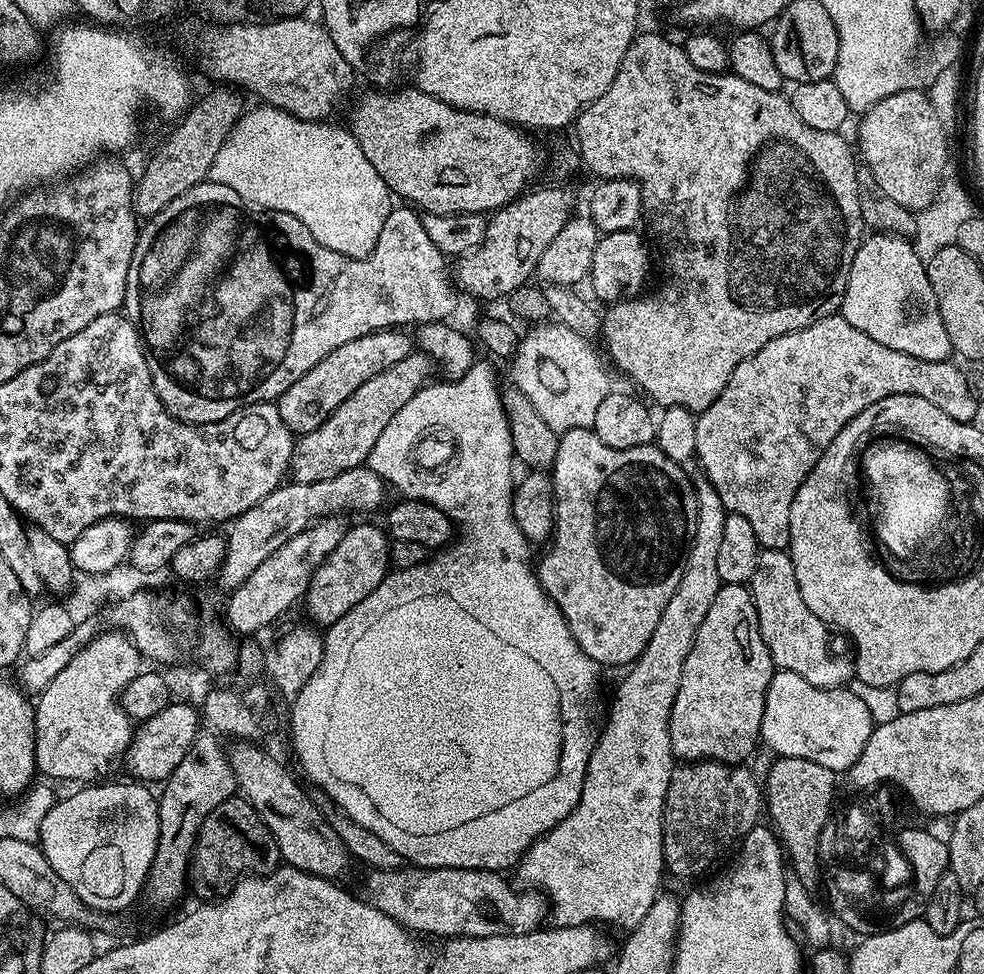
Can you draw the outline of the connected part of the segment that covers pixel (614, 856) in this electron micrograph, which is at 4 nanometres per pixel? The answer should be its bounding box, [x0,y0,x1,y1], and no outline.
[518,478,728,930]

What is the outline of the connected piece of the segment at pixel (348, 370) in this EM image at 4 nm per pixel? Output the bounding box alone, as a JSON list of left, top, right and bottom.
[275,328,414,437]

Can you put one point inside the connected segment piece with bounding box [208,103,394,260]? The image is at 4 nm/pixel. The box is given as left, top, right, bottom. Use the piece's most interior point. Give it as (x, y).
(272, 159)

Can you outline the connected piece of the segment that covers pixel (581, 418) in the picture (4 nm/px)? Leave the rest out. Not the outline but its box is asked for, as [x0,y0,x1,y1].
[510,322,610,434]

